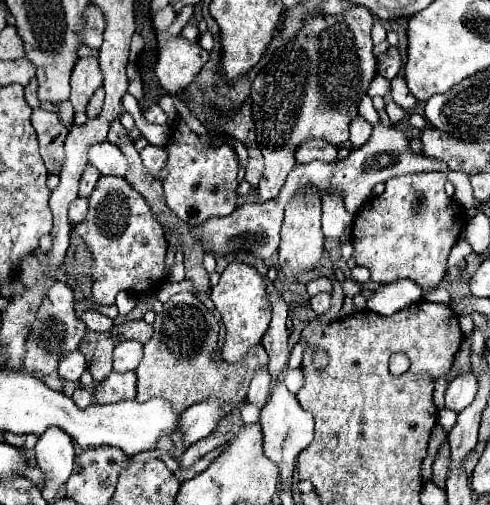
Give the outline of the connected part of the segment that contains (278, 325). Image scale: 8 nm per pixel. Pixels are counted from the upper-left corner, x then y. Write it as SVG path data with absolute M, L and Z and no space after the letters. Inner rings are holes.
M267 292L267 298L271 302L271 310L273 310L273 318L271 324L261 340L263 348L269 354L269 374L273 378L277 378L281 372L285 372L287 368L287 360L289 360L289 332L287 332L287 304L283 300L279 300L277 296L273 296L271 292Z

